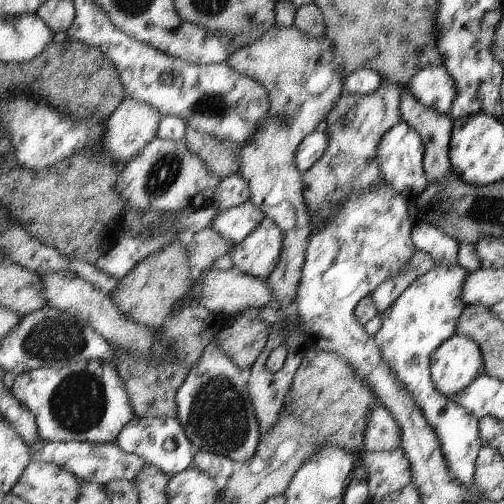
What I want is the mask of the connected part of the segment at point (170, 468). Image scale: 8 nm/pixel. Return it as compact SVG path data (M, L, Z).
M174 416L135 417L124 427L116 443L123 452L140 456L147 463L160 468L170 478L187 470L194 460L192 444Z

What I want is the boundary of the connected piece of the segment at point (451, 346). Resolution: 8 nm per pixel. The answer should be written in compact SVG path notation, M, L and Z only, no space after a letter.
M456 331L432 358L430 379L446 397L458 396L484 375L482 350L474 340Z

